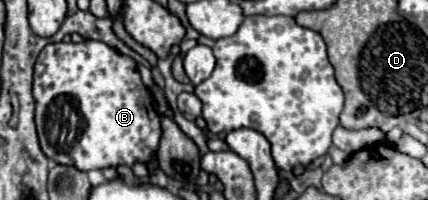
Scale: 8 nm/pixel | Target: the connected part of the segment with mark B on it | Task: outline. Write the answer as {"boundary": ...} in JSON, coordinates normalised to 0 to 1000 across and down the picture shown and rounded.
{"boundary":[[[199,195],[189,215],[119,215],[110,225],[82,315],[82,625],[91,665],[96,755],[129,815],[185,835],[185,855],[250,845],[315,815],[343,825],[376,695],[376,575],[367,565],[362,495],[348,435],[334,425],[320,305],[273,265],[241,205]]]}

